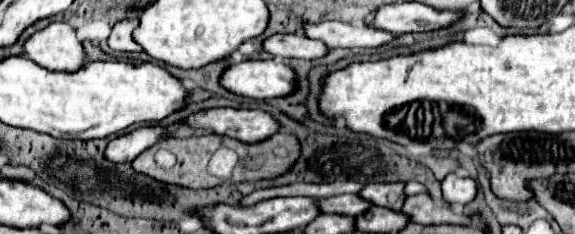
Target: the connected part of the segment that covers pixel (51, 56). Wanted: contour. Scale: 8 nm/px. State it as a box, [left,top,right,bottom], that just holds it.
[24,21,84,71]

